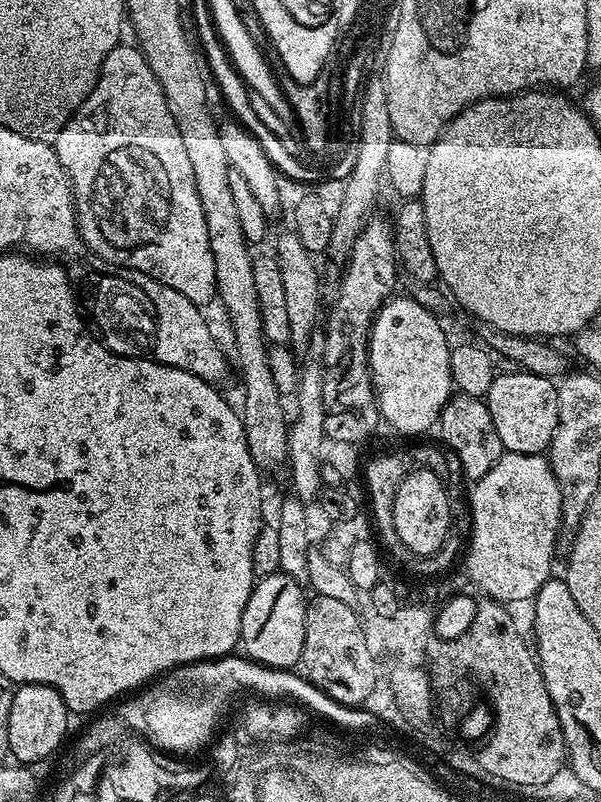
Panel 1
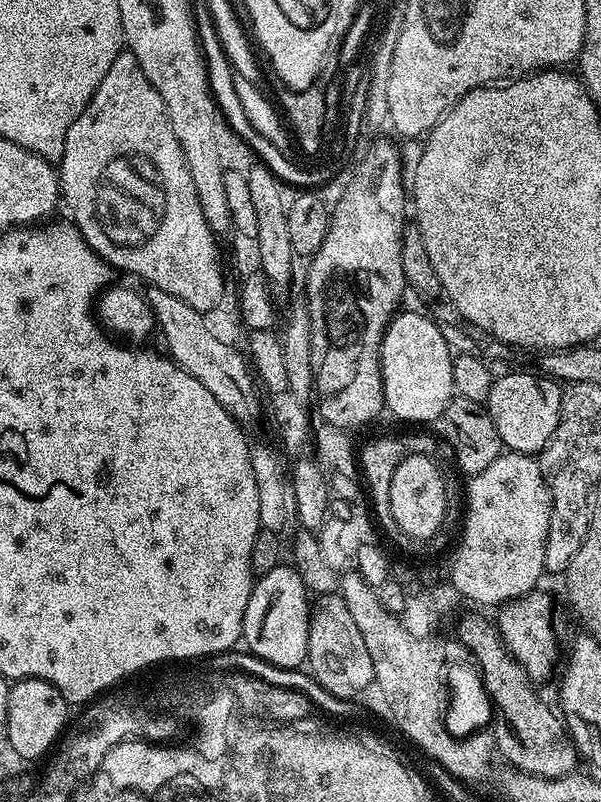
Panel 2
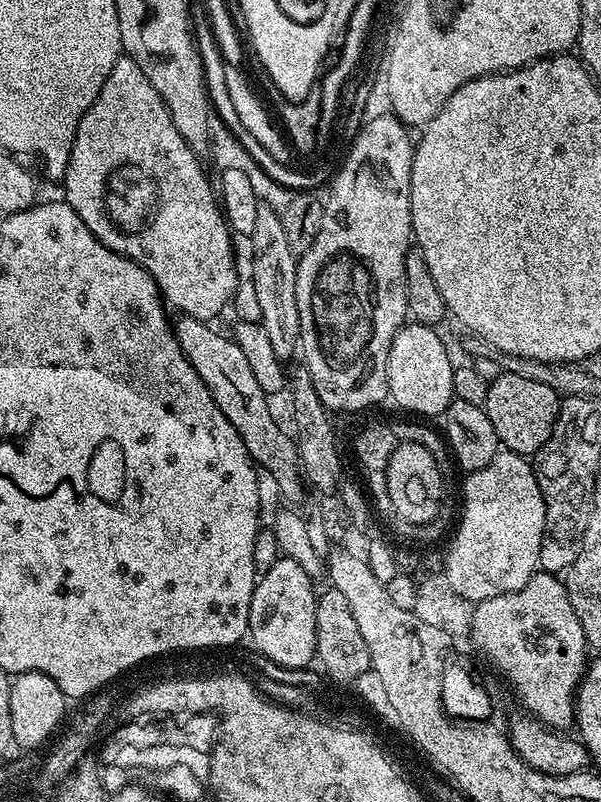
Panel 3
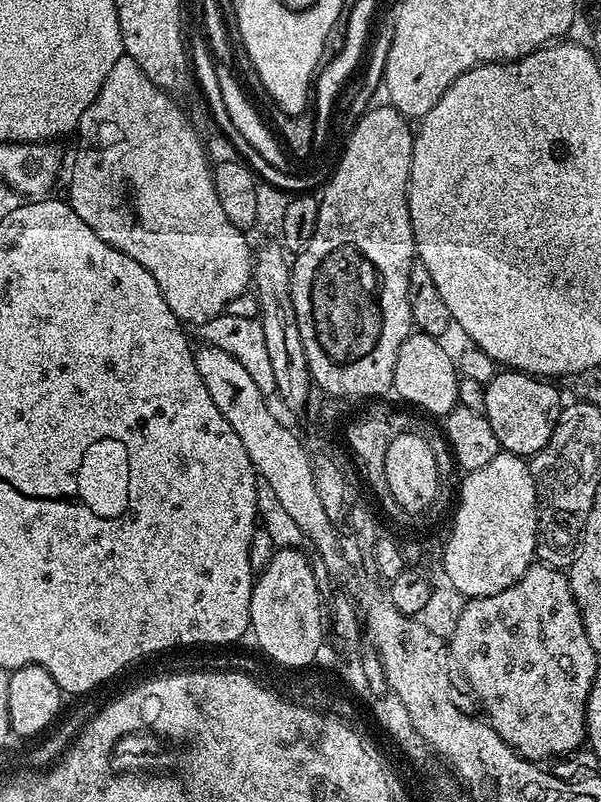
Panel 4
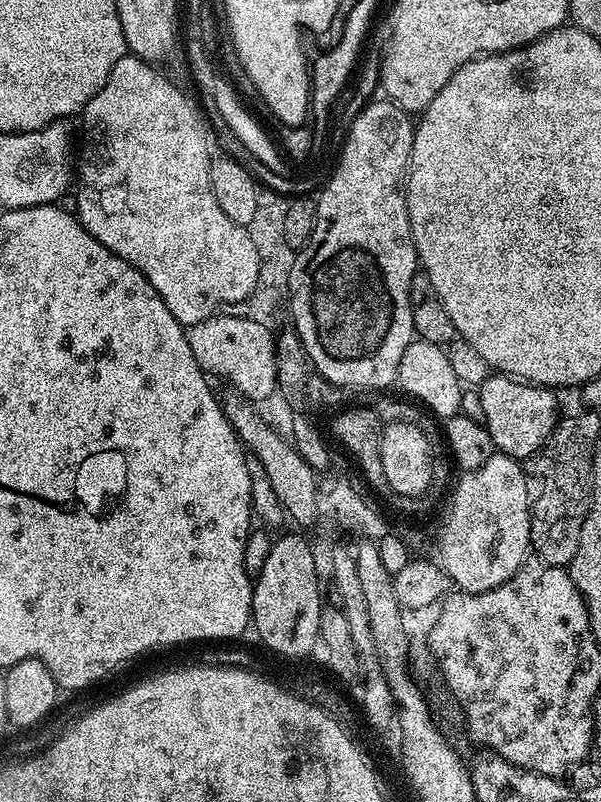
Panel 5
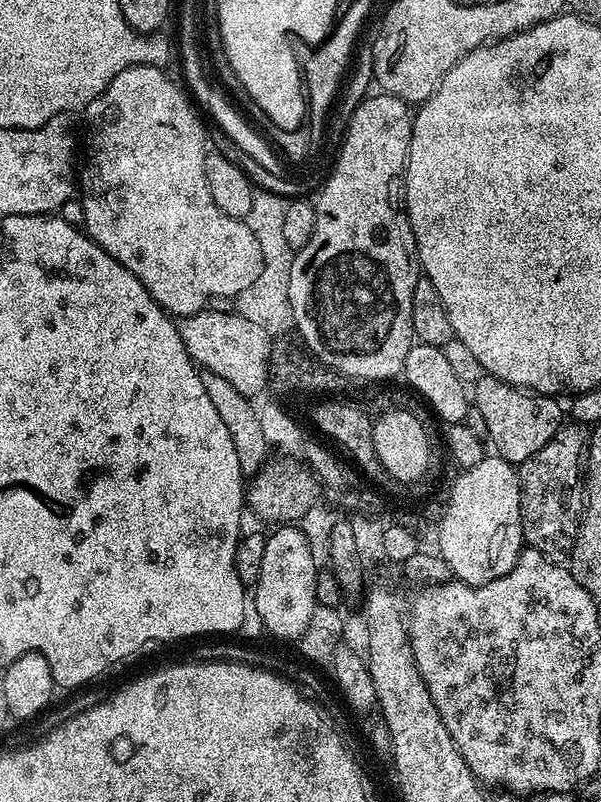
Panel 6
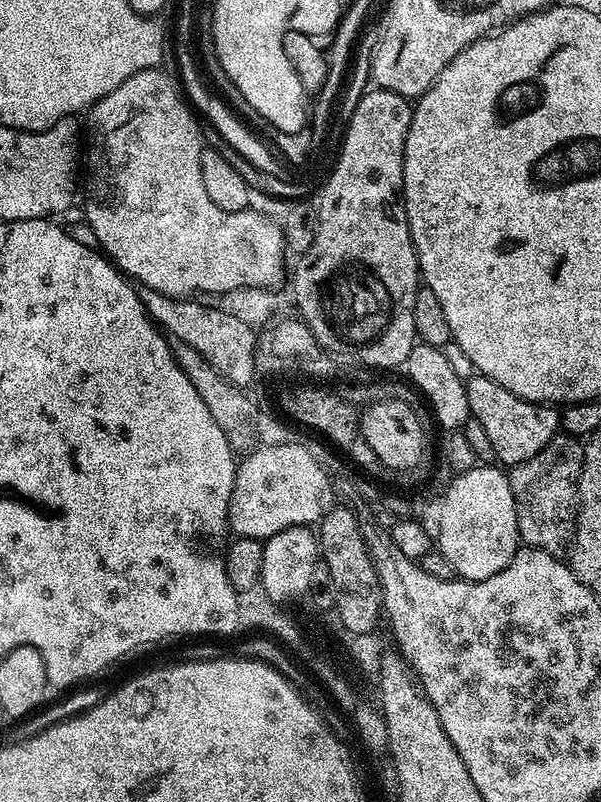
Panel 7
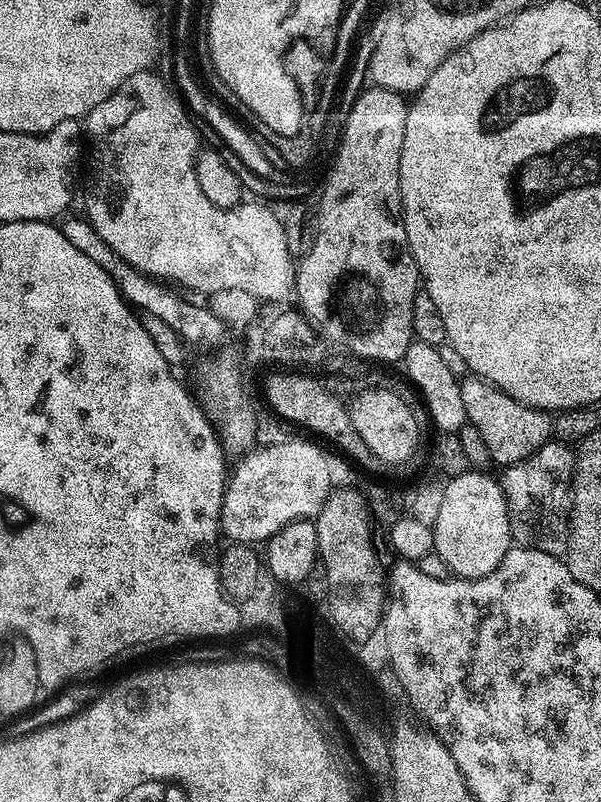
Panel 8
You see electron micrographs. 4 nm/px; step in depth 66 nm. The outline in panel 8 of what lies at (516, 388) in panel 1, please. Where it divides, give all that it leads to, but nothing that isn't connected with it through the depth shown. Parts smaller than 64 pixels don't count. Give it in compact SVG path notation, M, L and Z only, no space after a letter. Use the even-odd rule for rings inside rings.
M465 375L460 380L460 389L468 423L474 426L474 430L478 430L478 434L482 434L486 450L490 450L492 455L493 465L507 466L522 462L530 458L530 454L537 452L543 444L548 443L553 435L553 417L549 413L510 398L510 394L494 387L490 382L481 380L479 376Z

